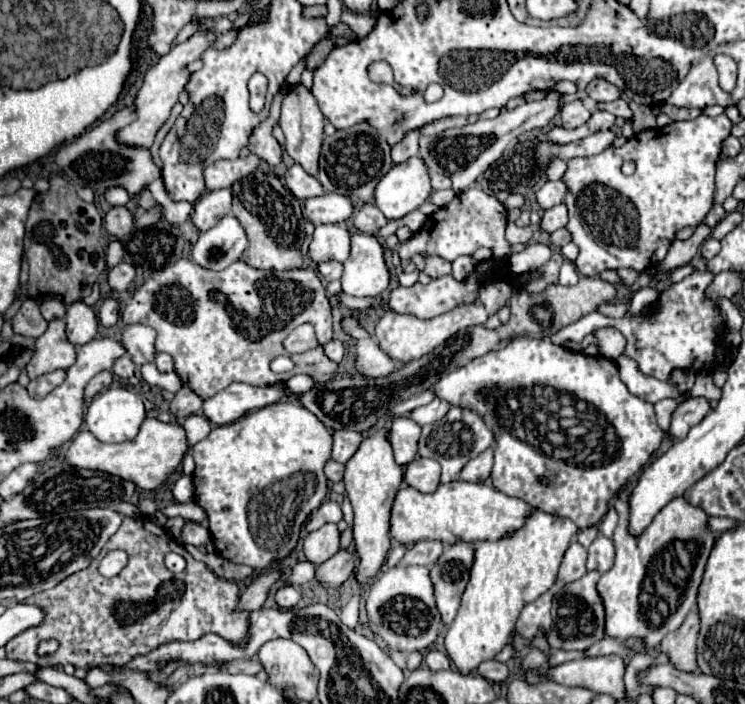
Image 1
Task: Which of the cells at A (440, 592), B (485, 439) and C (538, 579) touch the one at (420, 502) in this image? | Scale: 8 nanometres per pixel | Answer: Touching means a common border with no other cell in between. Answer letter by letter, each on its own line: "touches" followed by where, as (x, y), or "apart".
A: touches (457, 542)
B: touches (450, 481)
C: touches (506, 533)

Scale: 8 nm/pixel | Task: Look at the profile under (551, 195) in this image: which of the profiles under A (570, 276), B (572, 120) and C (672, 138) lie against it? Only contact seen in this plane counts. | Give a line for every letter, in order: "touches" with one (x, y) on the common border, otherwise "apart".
A: apart
B: apart
C: touches (566, 189)

